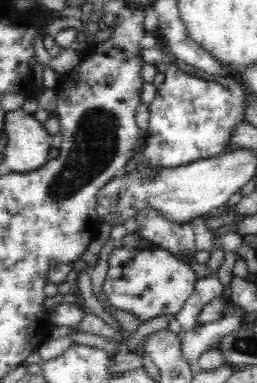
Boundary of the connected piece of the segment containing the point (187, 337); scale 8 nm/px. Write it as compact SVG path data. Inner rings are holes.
M224 315L219 321L200 324L192 331L187 331L181 338L181 356L187 364L198 361L200 355L209 347L215 347L223 337L236 331L241 326L241 317Z

